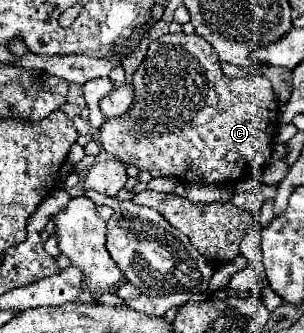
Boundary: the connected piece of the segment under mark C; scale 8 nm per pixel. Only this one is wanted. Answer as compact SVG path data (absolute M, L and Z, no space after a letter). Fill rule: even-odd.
M165 34L157 40L153 40L149 44L149 50L147 50L147 56L145 60L141 62L141 66L137 68L137 72L133 74L132 85L134 88L135 102L131 104L131 110L127 110L127 114L121 114L117 118L107 118L103 122L103 126L99 128L99 142L101 146L105 148L105 152L109 152L111 156L119 158L121 162L125 164L133 164L137 166L139 170L145 170L149 172L153 178L157 176L171 176L171 178L177 178L179 182L187 182L187 184L227 184L227 182L237 182L237 180L245 180L245 178L253 178L257 176L271 160L271 154L273 154L273 138L275 138L275 132L277 132L277 126L279 126L279 100L273 92L273 86L269 82L267 76L263 74L247 74L247 76L241 76L241 78L231 78L227 76L223 70L221 70L221 62L213 50L213 46L209 46L205 42L205 38L199 38L197 34Z

